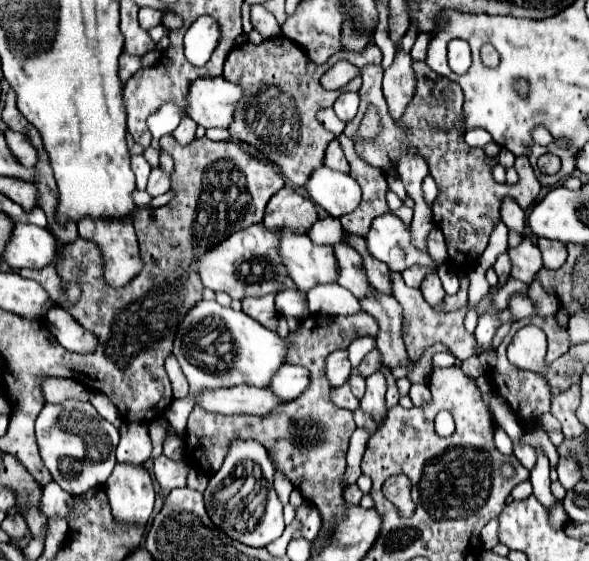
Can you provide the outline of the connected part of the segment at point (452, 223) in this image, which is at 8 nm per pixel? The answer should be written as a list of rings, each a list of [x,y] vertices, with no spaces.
[[[366,67],[360,71],[364,83],[360,87],[360,111],[354,121],[346,125],[344,135],[354,139],[354,131],[360,129],[360,123],[366,115],[366,109],[374,105],[380,113],[382,131],[374,139],[356,139],[356,151],[358,155],[370,163],[372,167],[378,167],[382,171],[394,169],[394,159],[398,159],[398,151],[418,151],[428,167],[430,175],[434,177],[438,185],[438,197],[432,205],[434,211],[434,223],[442,229],[446,237],[446,247],[450,260],[458,266],[465,266],[470,261],[472,269],[480,259],[488,245],[488,237],[492,233],[494,223],[500,219],[500,203],[506,195],[514,197],[522,209],[528,209],[528,205],[538,197],[540,183],[534,175],[534,169],[530,166],[528,157],[516,157],[514,168],[518,173],[519,181],[516,185],[496,183],[490,175],[490,169],[496,165],[496,159],[490,159],[484,155],[484,151],[470,147],[464,143],[464,121],[462,121],[462,89],[454,85],[454,81],[448,81],[436,73],[432,73],[428,67],[414,67],[418,75],[418,95],[414,95],[410,109],[406,109],[406,125],[410,127],[410,135],[402,135],[398,131],[398,125],[390,119],[386,101],[382,95],[382,67]]]

